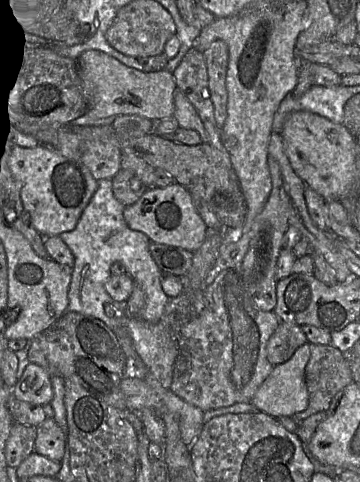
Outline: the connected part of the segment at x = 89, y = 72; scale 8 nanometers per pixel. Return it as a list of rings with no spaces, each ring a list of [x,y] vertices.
[[[96,49],[83,52],[77,59],[78,70],[89,103],[86,112],[91,118],[117,115],[139,115],[159,121],[174,115],[174,95],[177,85],[173,72],[163,69],[154,72],[128,67],[116,58]]]

